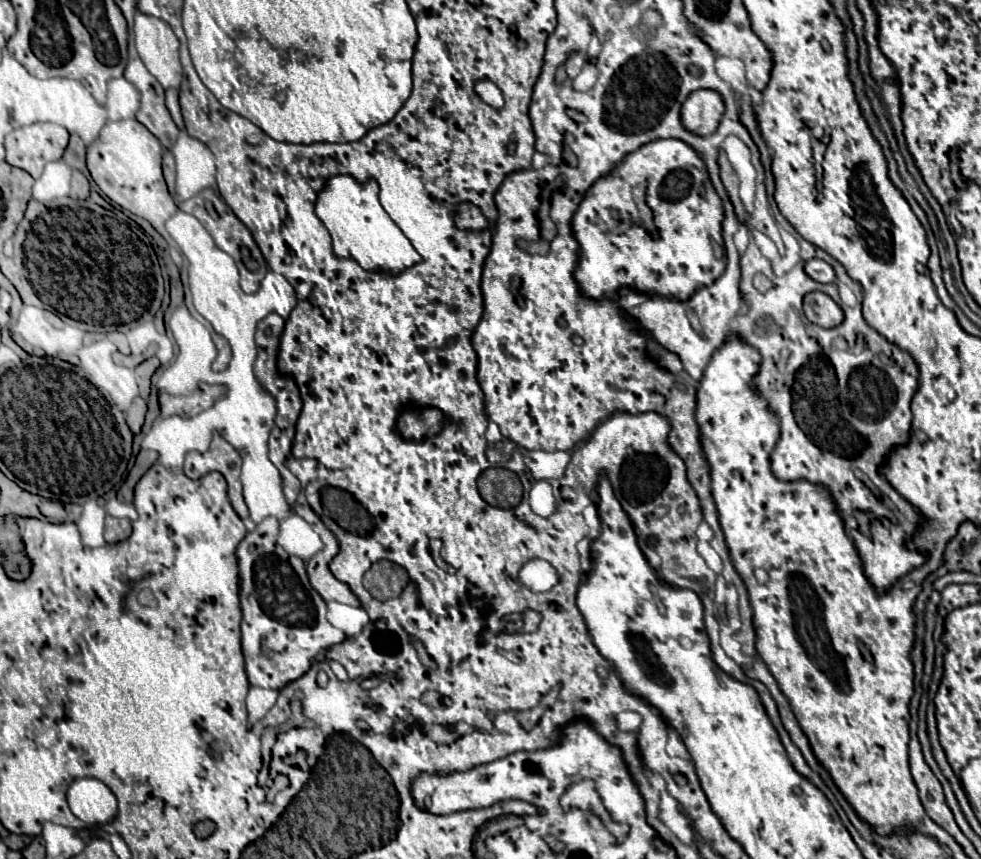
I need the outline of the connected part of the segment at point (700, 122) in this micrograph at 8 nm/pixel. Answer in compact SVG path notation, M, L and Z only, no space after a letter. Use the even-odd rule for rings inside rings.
M696 90L682 104L682 126L698 136L710 136L724 114L724 102L714 90Z

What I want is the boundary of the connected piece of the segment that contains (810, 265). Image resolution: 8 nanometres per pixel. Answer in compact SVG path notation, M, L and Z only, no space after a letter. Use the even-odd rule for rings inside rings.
M814 258L814 260L808 260L808 262L804 264L804 272L806 272L812 280L816 280L816 282L834 282L834 278L836 278L832 266L826 264L824 260L816 260L816 258Z

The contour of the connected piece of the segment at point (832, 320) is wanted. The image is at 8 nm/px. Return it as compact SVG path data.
M810 292L804 296L804 314L812 324L818 324L822 328L834 328L838 322L842 322L842 308L822 292Z

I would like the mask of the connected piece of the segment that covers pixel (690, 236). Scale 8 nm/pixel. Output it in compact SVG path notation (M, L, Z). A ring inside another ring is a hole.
M674 138L644 144L628 154L612 172L598 178L572 216L572 234L578 242L574 280L578 282L580 294L592 300L618 300L622 288L632 288L640 294L686 302L698 288L710 286L726 268L726 252L714 250L722 246L722 204L710 186L702 158L688 144ZM638 184L646 186L644 202L652 212L656 234L638 220L640 212L634 200L634 186Z

